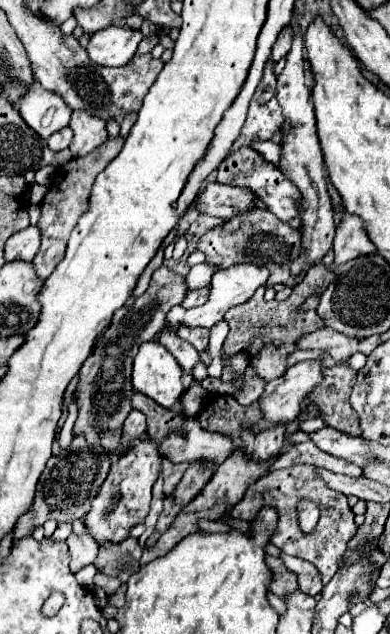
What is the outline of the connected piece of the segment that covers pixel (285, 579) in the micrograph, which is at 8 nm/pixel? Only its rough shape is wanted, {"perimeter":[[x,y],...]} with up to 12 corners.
{"perimeter":[[266,556],[274,576],[270,592],[282,598],[298,588],[296,574],[276,556]]}

